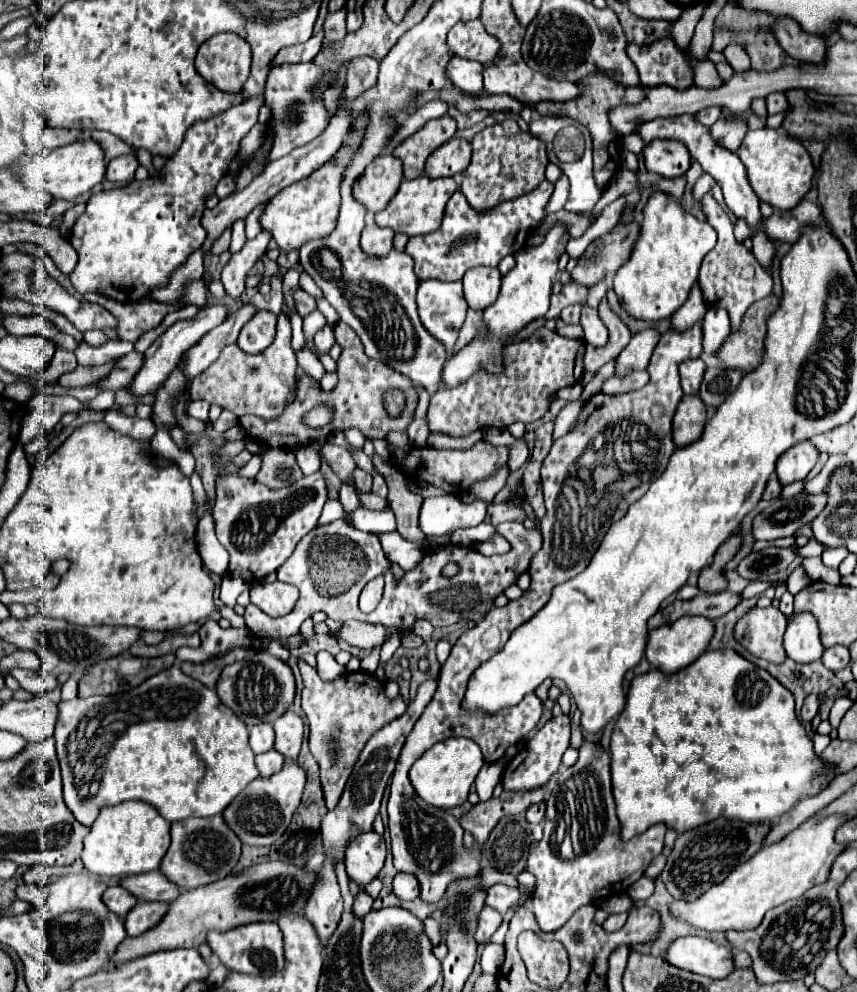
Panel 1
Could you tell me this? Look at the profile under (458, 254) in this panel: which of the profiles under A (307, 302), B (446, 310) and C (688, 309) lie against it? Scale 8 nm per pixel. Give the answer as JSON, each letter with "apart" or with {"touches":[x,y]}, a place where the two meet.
{"A":"apart","B":{"touches":[441,280]},"C":"apart"}

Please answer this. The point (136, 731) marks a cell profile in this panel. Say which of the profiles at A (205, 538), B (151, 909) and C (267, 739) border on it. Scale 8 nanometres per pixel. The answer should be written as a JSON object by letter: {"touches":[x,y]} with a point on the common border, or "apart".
{"A":"apart","B":"apart","C":{"touches":[249,742]}}

